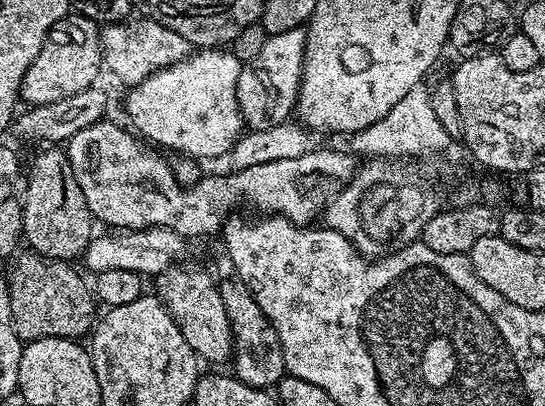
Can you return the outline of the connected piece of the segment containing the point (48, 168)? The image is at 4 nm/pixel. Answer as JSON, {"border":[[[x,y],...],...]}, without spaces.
{"border":[[[48,146],[32,160],[32,169],[27,169],[28,185],[24,188],[24,244],[37,256],[46,260],[67,260],[83,257],[88,249],[94,229],[94,217],[86,206],[86,194],[70,170],[68,153],[63,147]]]}

